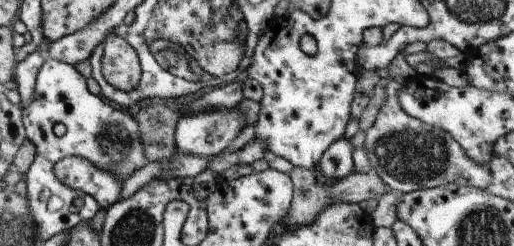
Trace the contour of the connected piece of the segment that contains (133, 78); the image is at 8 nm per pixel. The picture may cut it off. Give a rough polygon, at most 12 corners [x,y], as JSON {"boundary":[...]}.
{"boundary":[[113,30],[102,41],[102,74],[130,92],[142,74],[133,46]]}

